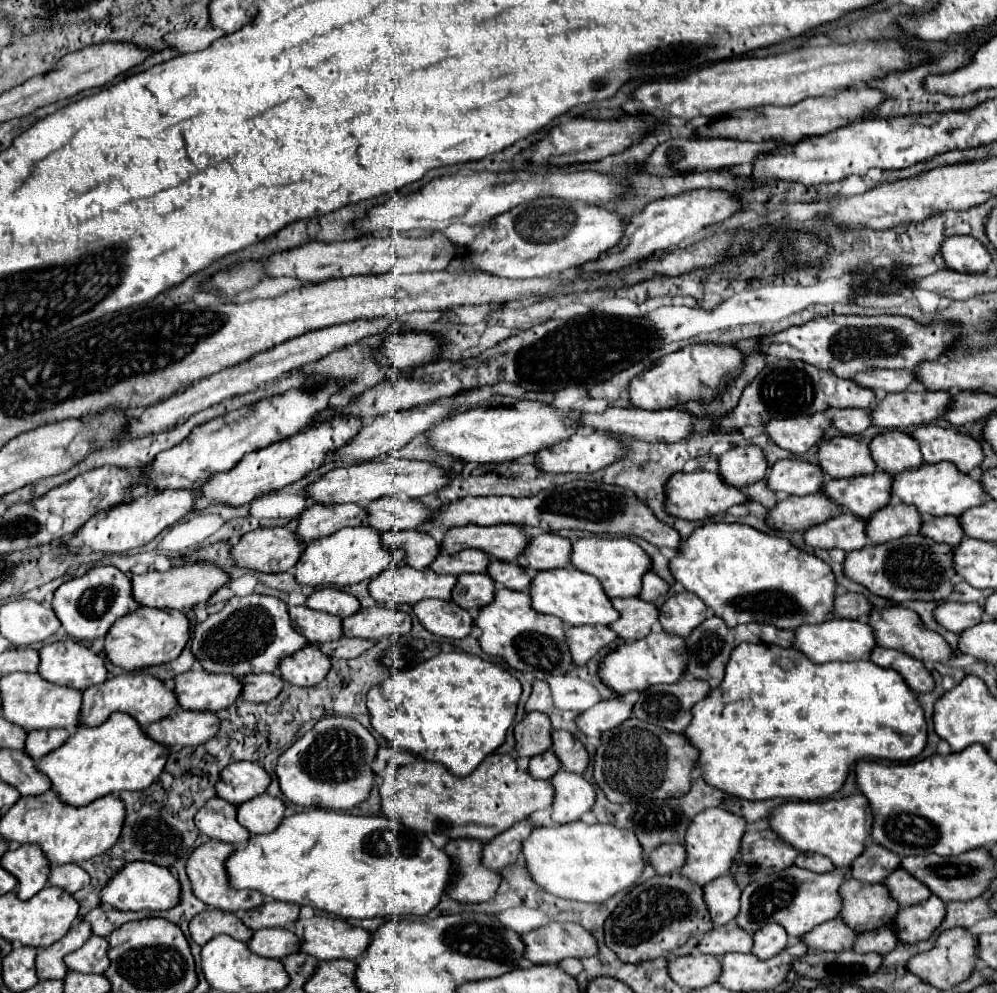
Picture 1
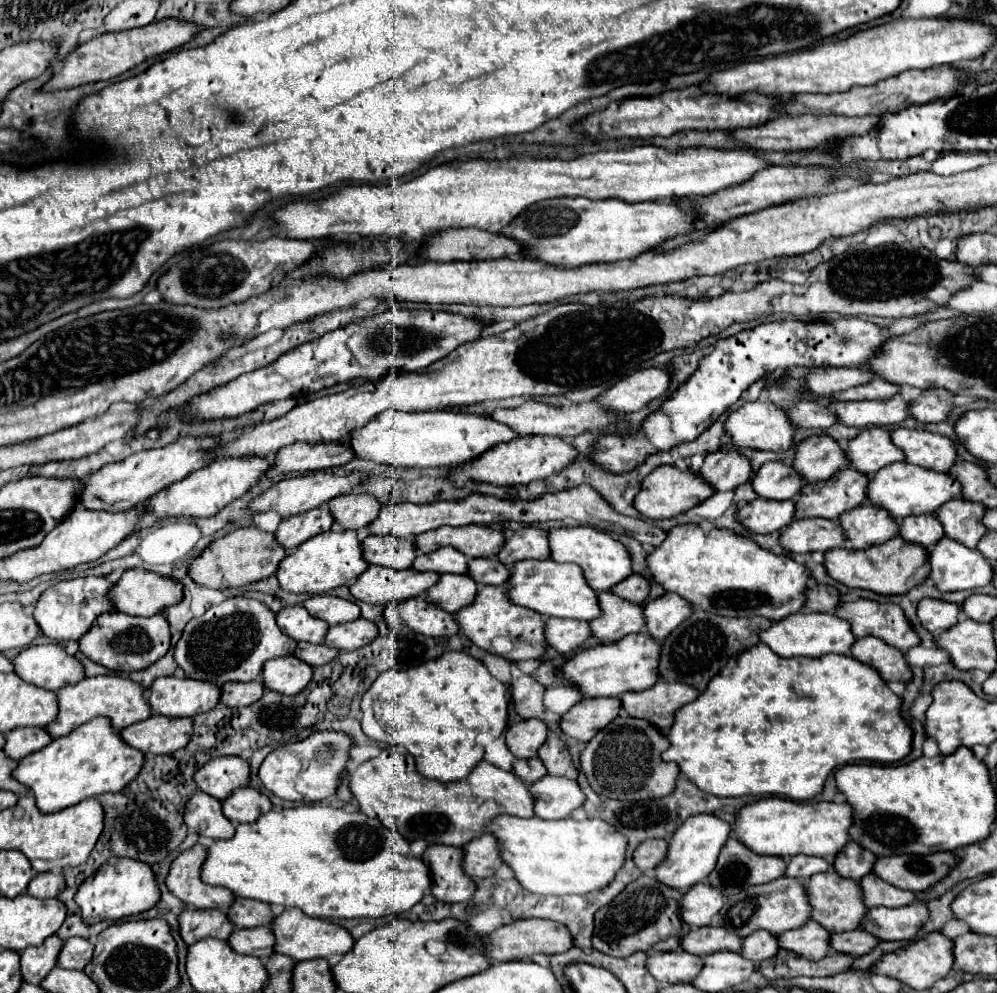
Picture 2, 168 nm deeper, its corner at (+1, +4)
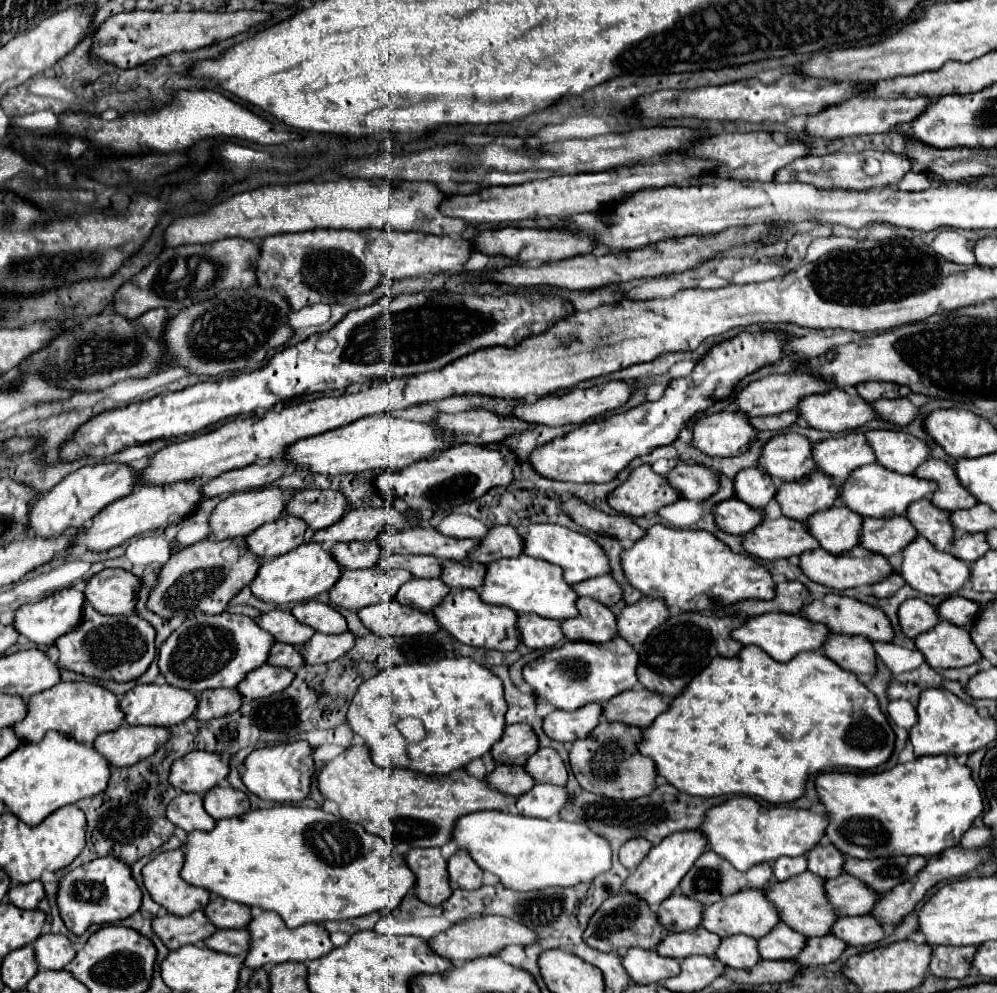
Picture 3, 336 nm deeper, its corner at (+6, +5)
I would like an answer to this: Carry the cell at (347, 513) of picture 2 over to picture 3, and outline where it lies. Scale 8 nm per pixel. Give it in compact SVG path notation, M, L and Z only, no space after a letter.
M335 490L297 492L287 502L287 512L293 516L301 516L313 530L323 530L335 524L337 520L343 518L347 510L349 500Z

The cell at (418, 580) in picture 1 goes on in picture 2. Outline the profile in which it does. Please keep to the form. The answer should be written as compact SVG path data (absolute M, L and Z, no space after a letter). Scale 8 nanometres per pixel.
M370 565L358 579L350 585L350 593L356 601L388 605L394 601L404 601L422 595L428 587L438 581L436 573L420 573L414 569L388 569Z

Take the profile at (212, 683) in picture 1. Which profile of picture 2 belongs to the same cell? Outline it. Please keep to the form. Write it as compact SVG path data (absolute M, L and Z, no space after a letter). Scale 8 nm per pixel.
M158 677L148 689L148 705L152 713L164 717L194 717L218 705L220 687L206 681Z

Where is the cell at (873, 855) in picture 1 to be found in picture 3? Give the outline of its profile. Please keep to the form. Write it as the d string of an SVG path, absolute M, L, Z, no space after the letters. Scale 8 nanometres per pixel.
M819 844L807 852L809 870L825 880L843 874L843 852L837 852L833 844Z

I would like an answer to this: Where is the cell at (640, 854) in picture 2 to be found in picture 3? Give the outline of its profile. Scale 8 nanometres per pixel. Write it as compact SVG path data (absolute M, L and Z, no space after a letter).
M631 838L631 840L627 840L621 846L619 860L621 860L621 864L627 870L635 870L641 864L641 860L649 854L651 848L653 848L653 844L649 840L645 840L645 838Z

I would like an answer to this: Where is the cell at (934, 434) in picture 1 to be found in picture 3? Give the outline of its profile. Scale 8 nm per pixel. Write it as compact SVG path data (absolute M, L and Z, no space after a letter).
M871 430L865 436L877 454L877 462L901 474L913 474L931 456L931 446L907 432Z

